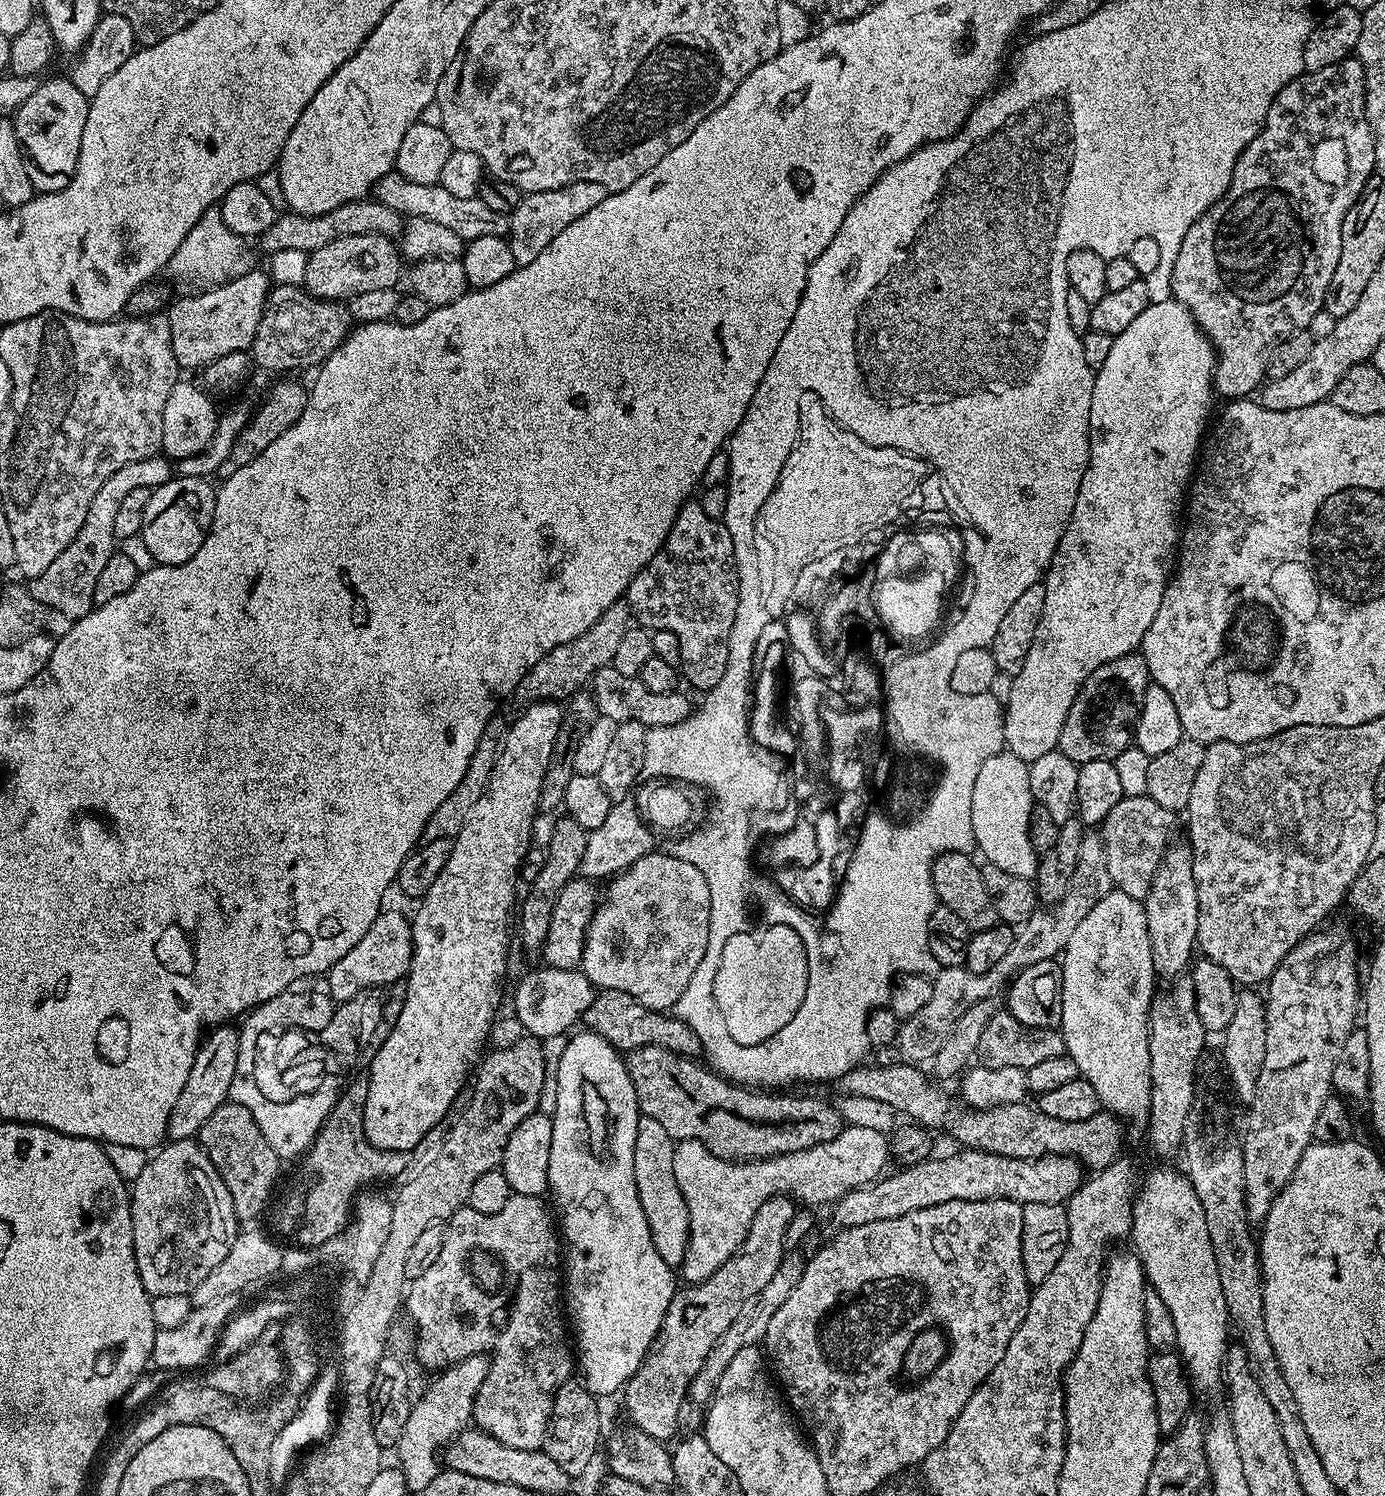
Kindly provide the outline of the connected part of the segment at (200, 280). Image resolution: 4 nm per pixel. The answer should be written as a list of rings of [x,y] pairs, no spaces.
[[[219,207],[208,208],[206,214],[198,218],[194,230],[186,234],[174,258],[170,258],[167,275],[172,275],[180,284],[193,284],[193,289],[196,290],[215,288],[217,284],[224,284],[253,271],[252,252],[244,244],[247,244],[245,237],[234,234],[234,230],[230,230],[226,222],[222,222]]]

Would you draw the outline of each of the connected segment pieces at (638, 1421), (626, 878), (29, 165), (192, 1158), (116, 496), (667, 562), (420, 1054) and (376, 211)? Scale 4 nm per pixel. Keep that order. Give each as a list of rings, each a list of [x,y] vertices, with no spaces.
[[[787,1194],[771,1196],[758,1208],[758,1214],[754,1214],[754,1222],[750,1222],[750,1230],[746,1238],[740,1241],[738,1250],[734,1250],[734,1254],[730,1254],[730,1258],[726,1258],[726,1262],[722,1262],[722,1266],[718,1266],[718,1270],[714,1270],[710,1278],[706,1278],[700,1284],[681,1287],[677,1291],[666,1310],[660,1332],[652,1343],[652,1349],[646,1353],[638,1370],[628,1379],[622,1392],[624,1408],[632,1419],[629,1421],[650,1438],[668,1442],[668,1439],[681,1427],[679,1411],[691,1380],[702,1369],[702,1364],[706,1362],[710,1350],[714,1349],[715,1344],[722,1338],[722,1334],[725,1334],[734,1318],[741,1313],[745,1301],[766,1286],[770,1278],[774,1278],[774,1270],[778,1270],[778,1266],[784,1261],[786,1255],[784,1246],[786,1228],[790,1225],[790,1220],[794,1218],[797,1209],[791,1196]]]
[[[653,850],[642,858],[616,873],[607,881],[608,893],[596,905],[596,913],[588,927],[584,939],[584,953],[580,959],[580,968],[584,977],[597,989],[609,988],[622,990],[642,1002],[642,1006],[655,1012],[675,1009],[682,990],[686,990],[710,938],[710,886],[698,866],[682,862],[682,858],[673,856],[671,851]]]
[[[56,76],[53,80],[37,83],[34,94],[26,98],[21,108],[14,113],[14,123],[20,148],[24,152],[26,170],[30,174],[30,182],[40,192],[57,192],[62,190],[72,180],[74,170],[78,166],[78,150],[82,150],[82,129],[86,127],[86,114],[88,113],[89,97],[74,86],[70,78],[64,80]]]
[[[195,1139],[165,1143],[155,1155],[149,1159],[142,1174],[130,1184],[138,1278],[142,1278],[142,1286],[151,1297],[189,1295],[198,1282],[202,1282],[202,1278],[206,1278],[206,1274],[210,1274],[210,1270],[214,1270],[214,1266],[218,1266],[226,1254],[230,1254],[230,1246],[238,1235],[238,1219],[227,1186]]]
[[[163,454],[138,458],[138,462],[126,462],[122,470],[110,474],[98,494],[90,501],[90,510],[86,510],[86,519],[82,521],[82,530],[74,534],[74,542],[42,570],[42,574],[31,577],[30,587],[36,601],[48,610],[59,610],[72,621],[80,620],[94,607],[94,585],[97,584],[106,562],[118,551],[118,541],[114,534],[114,514],[118,514],[118,505],[133,490],[154,489],[174,479],[174,464]]]
[[[696,498],[689,499],[688,503],[682,506],[682,510],[678,510],[678,518],[674,522],[674,526],[670,526],[670,534],[666,538],[666,542],[661,546],[659,552],[654,554],[654,558],[650,558],[648,565],[632,579],[626,593],[626,599],[628,609],[632,612],[632,619],[639,627],[649,630],[658,628],[670,630],[670,634],[674,634],[674,638],[678,638],[678,646],[680,647],[679,671],[682,673],[683,679],[685,681],[689,680],[696,688],[711,690],[714,686],[718,686],[718,682],[726,670],[727,639],[730,638],[730,630],[734,626],[737,609],[735,607],[735,584],[733,584],[732,576],[732,547],[729,544],[727,533],[720,528],[720,525],[713,524],[712,520],[704,516],[705,512],[706,510],[702,510],[699,499]]]
[[[537,700],[521,712],[524,713],[509,726],[504,740],[502,736],[502,747],[497,751],[486,790],[482,798],[474,802],[462,830],[452,840],[450,858],[446,858],[442,874],[434,878],[434,886],[430,886],[428,893],[419,901],[420,909],[410,920],[412,961],[403,985],[404,1001],[388,1037],[379,1041],[380,1049],[372,1060],[372,1069],[366,1072],[366,1138],[386,1154],[408,1152],[418,1147],[424,1135],[443,1122],[444,1115],[459,1098],[464,1083],[466,1088],[479,1065],[489,1043],[492,1021],[501,1011],[500,991],[504,988],[504,975],[508,972],[508,923],[514,920],[520,864],[533,843],[532,827],[540,812],[538,798],[542,794],[542,782],[546,778],[546,770],[554,754],[554,742],[564,717],[561,705],[554,700]]]
[[[374,198],[346,202],[335,210],[317,216],[303,216],[291,210],[285,213],[285,216],[284,213],[277,215],[274,226],[270,226],[270,230],[266,230],[263,236],[259,237],[258,244],[265,254],[280,250],[302,250],[309,253],[322,250],[322,246],[330,246],[330,242],[338,242],[338,238],[354,238],[354,234],[396,238],[404,231],[405,219],[400,213],[390,210],[390,206],[382,206],[382,202]]]

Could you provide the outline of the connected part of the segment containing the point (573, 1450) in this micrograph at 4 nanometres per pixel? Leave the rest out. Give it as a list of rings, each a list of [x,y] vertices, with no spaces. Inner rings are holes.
[[[570,1378],[556,1388],[552,1398],[552,1413],[544,1435],[543,1452],[550,1454],[562,1470],[573,1478],[579,1478],[592,1464],[596,1447],[600,1444],[600,1408],[597,1397],[593,1396],[579,1379]]]

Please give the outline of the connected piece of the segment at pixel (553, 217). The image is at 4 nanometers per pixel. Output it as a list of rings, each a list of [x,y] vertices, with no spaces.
[[[570,182],[570,186],[562,186],[558,190],[521,195],[518,206],[510,213],[506,237],[510,250],[514,250],[514,262],[518,266],[534,262],[534,258],[538,258],[538,254],[542,254],[542,250],[550,246],[550,242],[570,226],[570,222],[578,222],[582,214],[594,210],[594,206],[609,195],[605,188],[598,186],[598,182]]]

